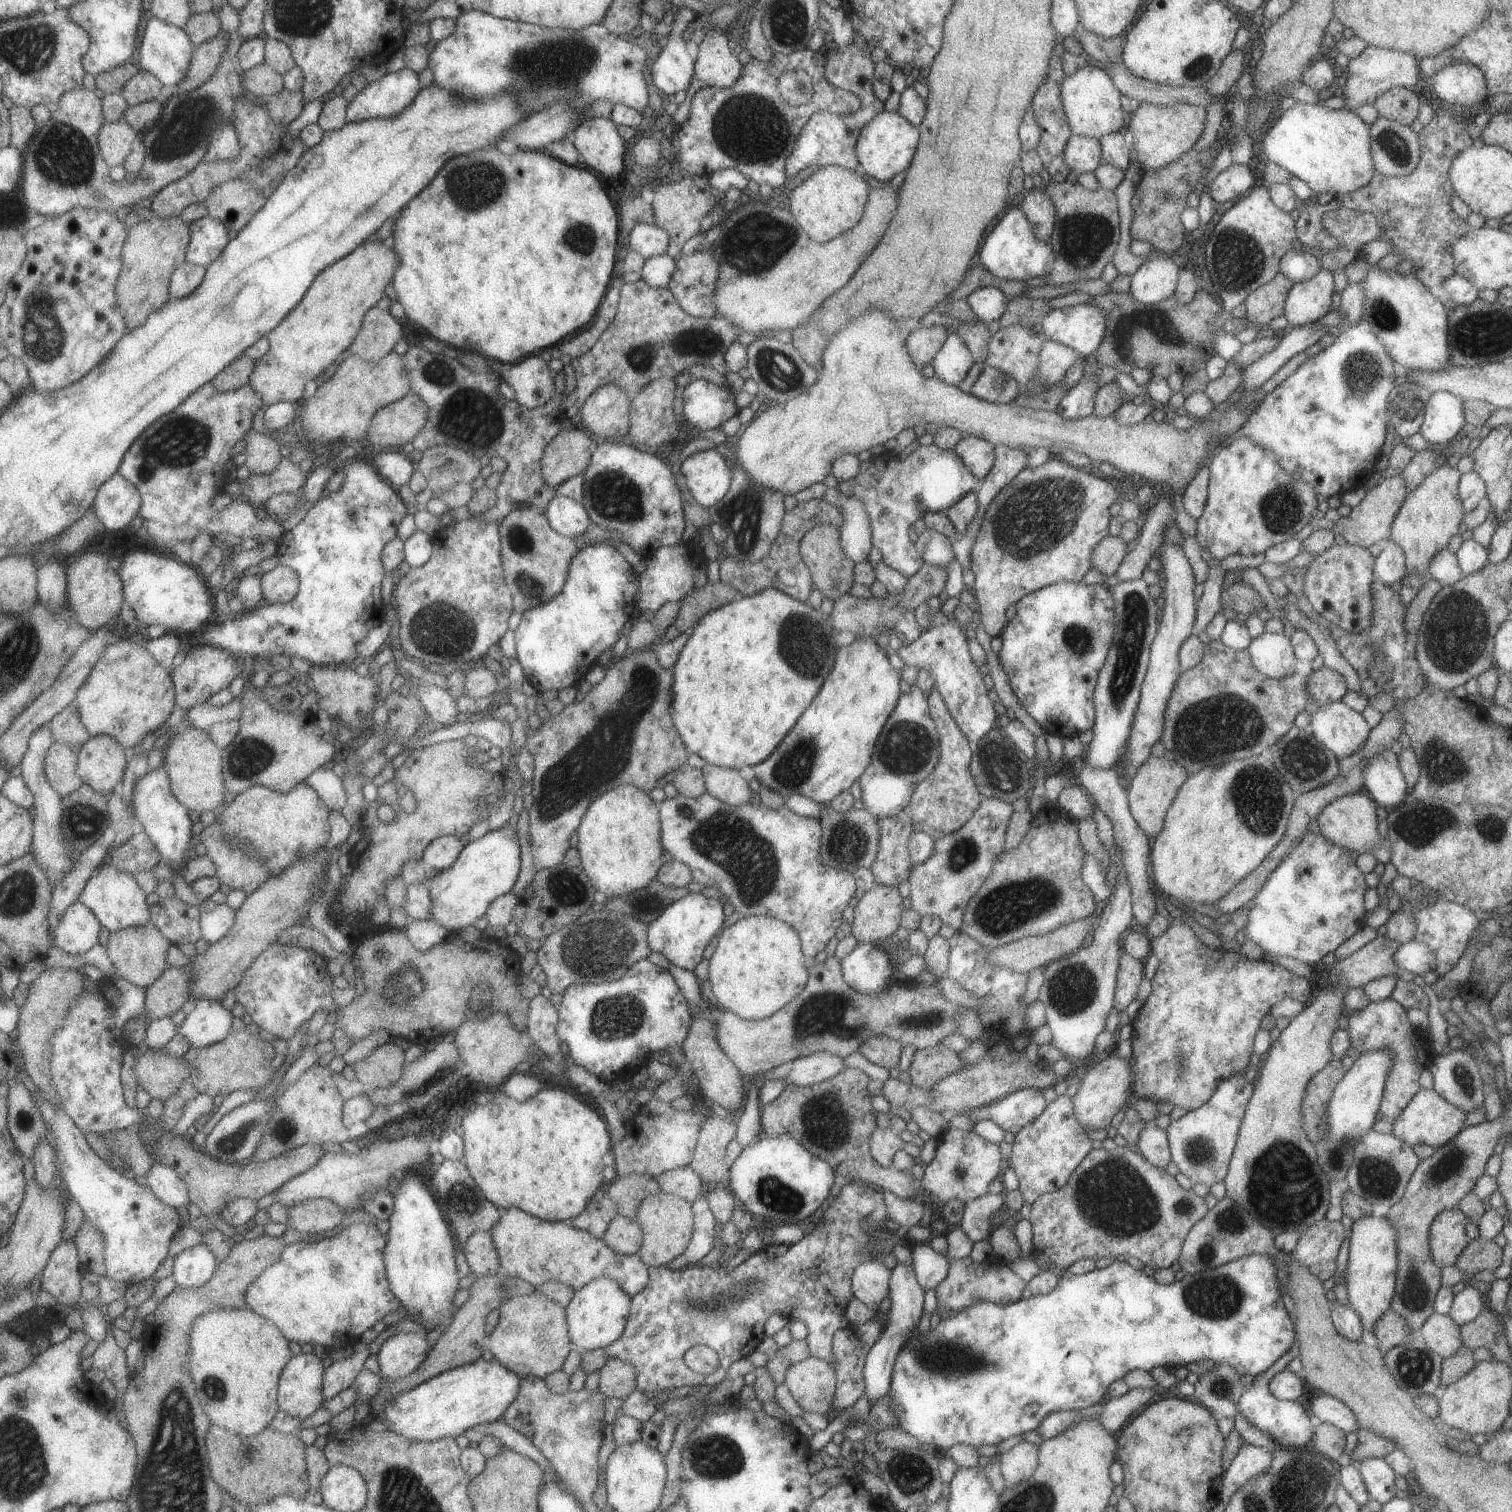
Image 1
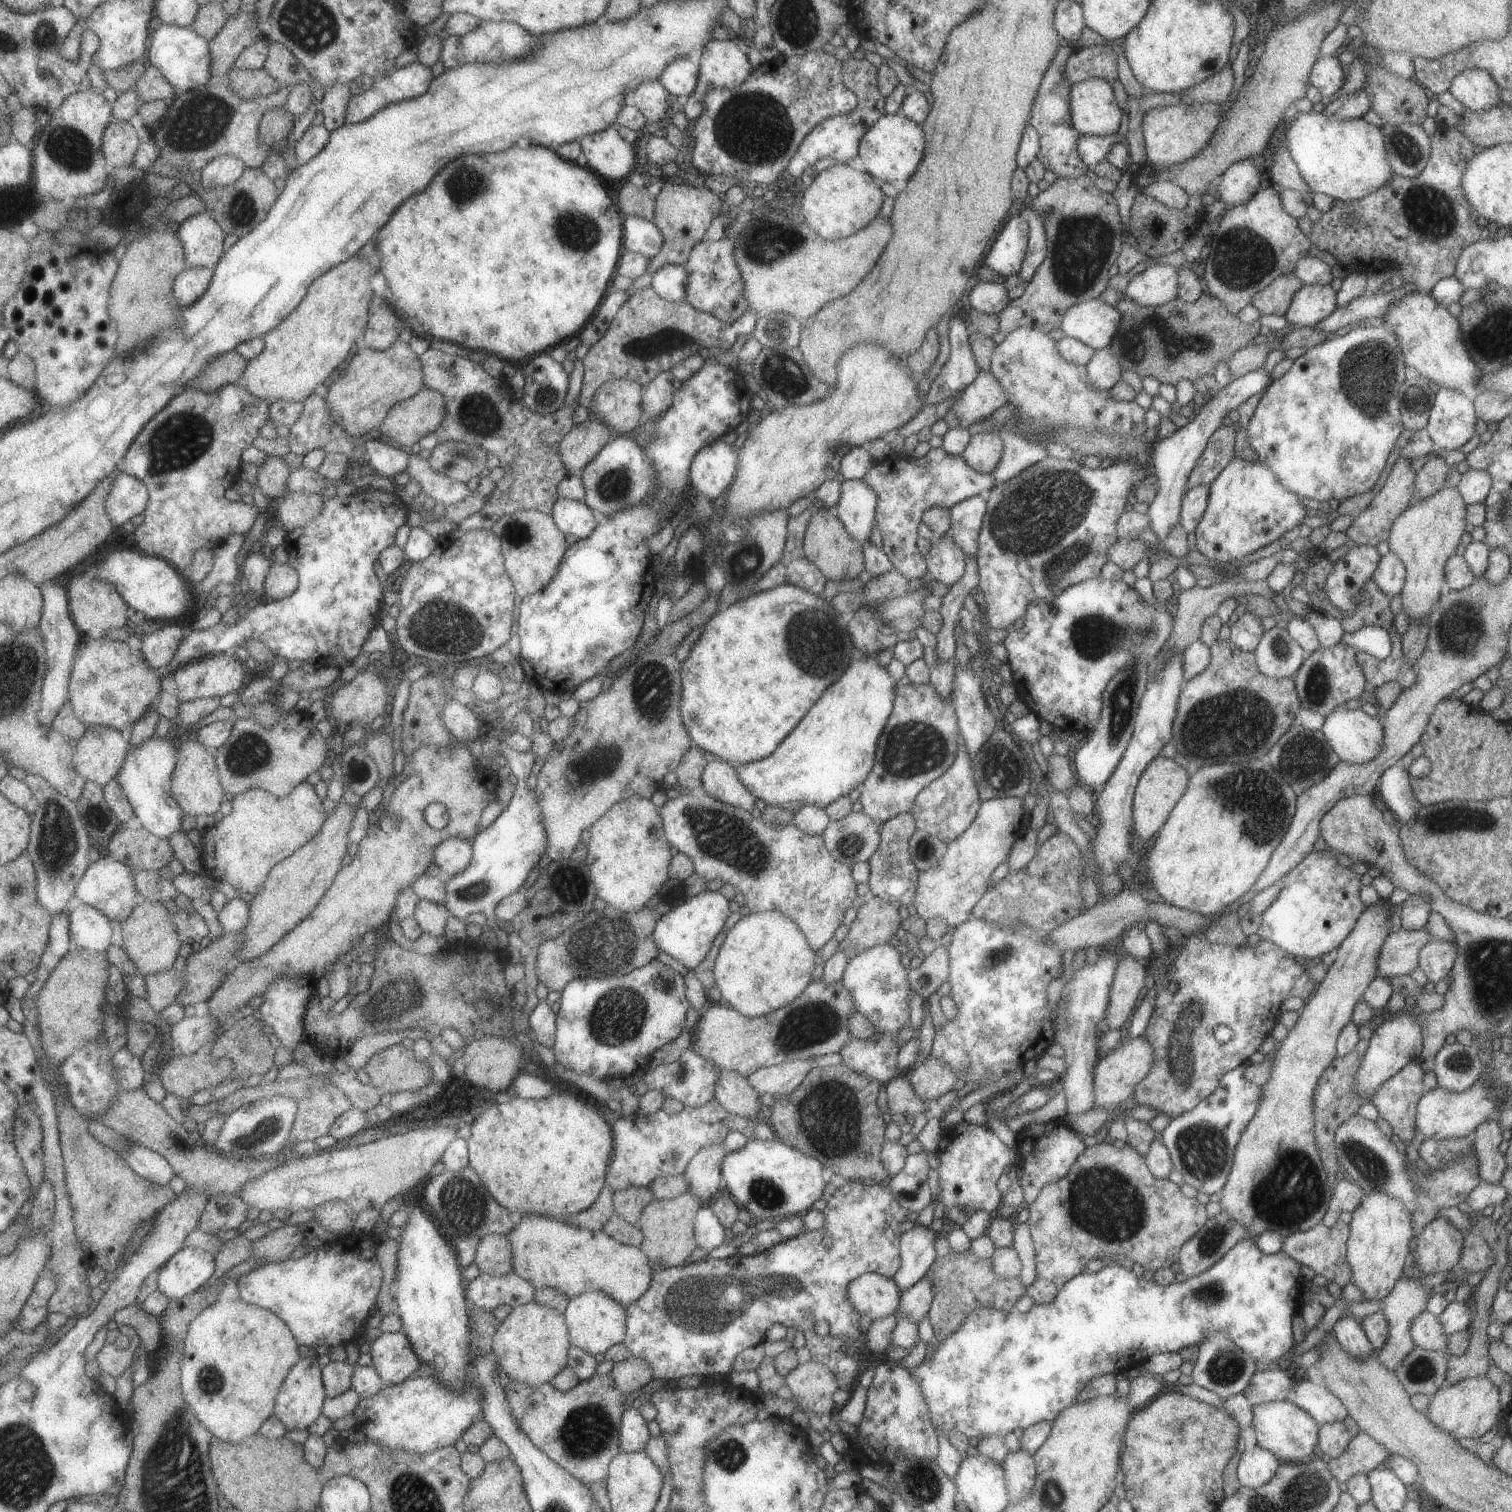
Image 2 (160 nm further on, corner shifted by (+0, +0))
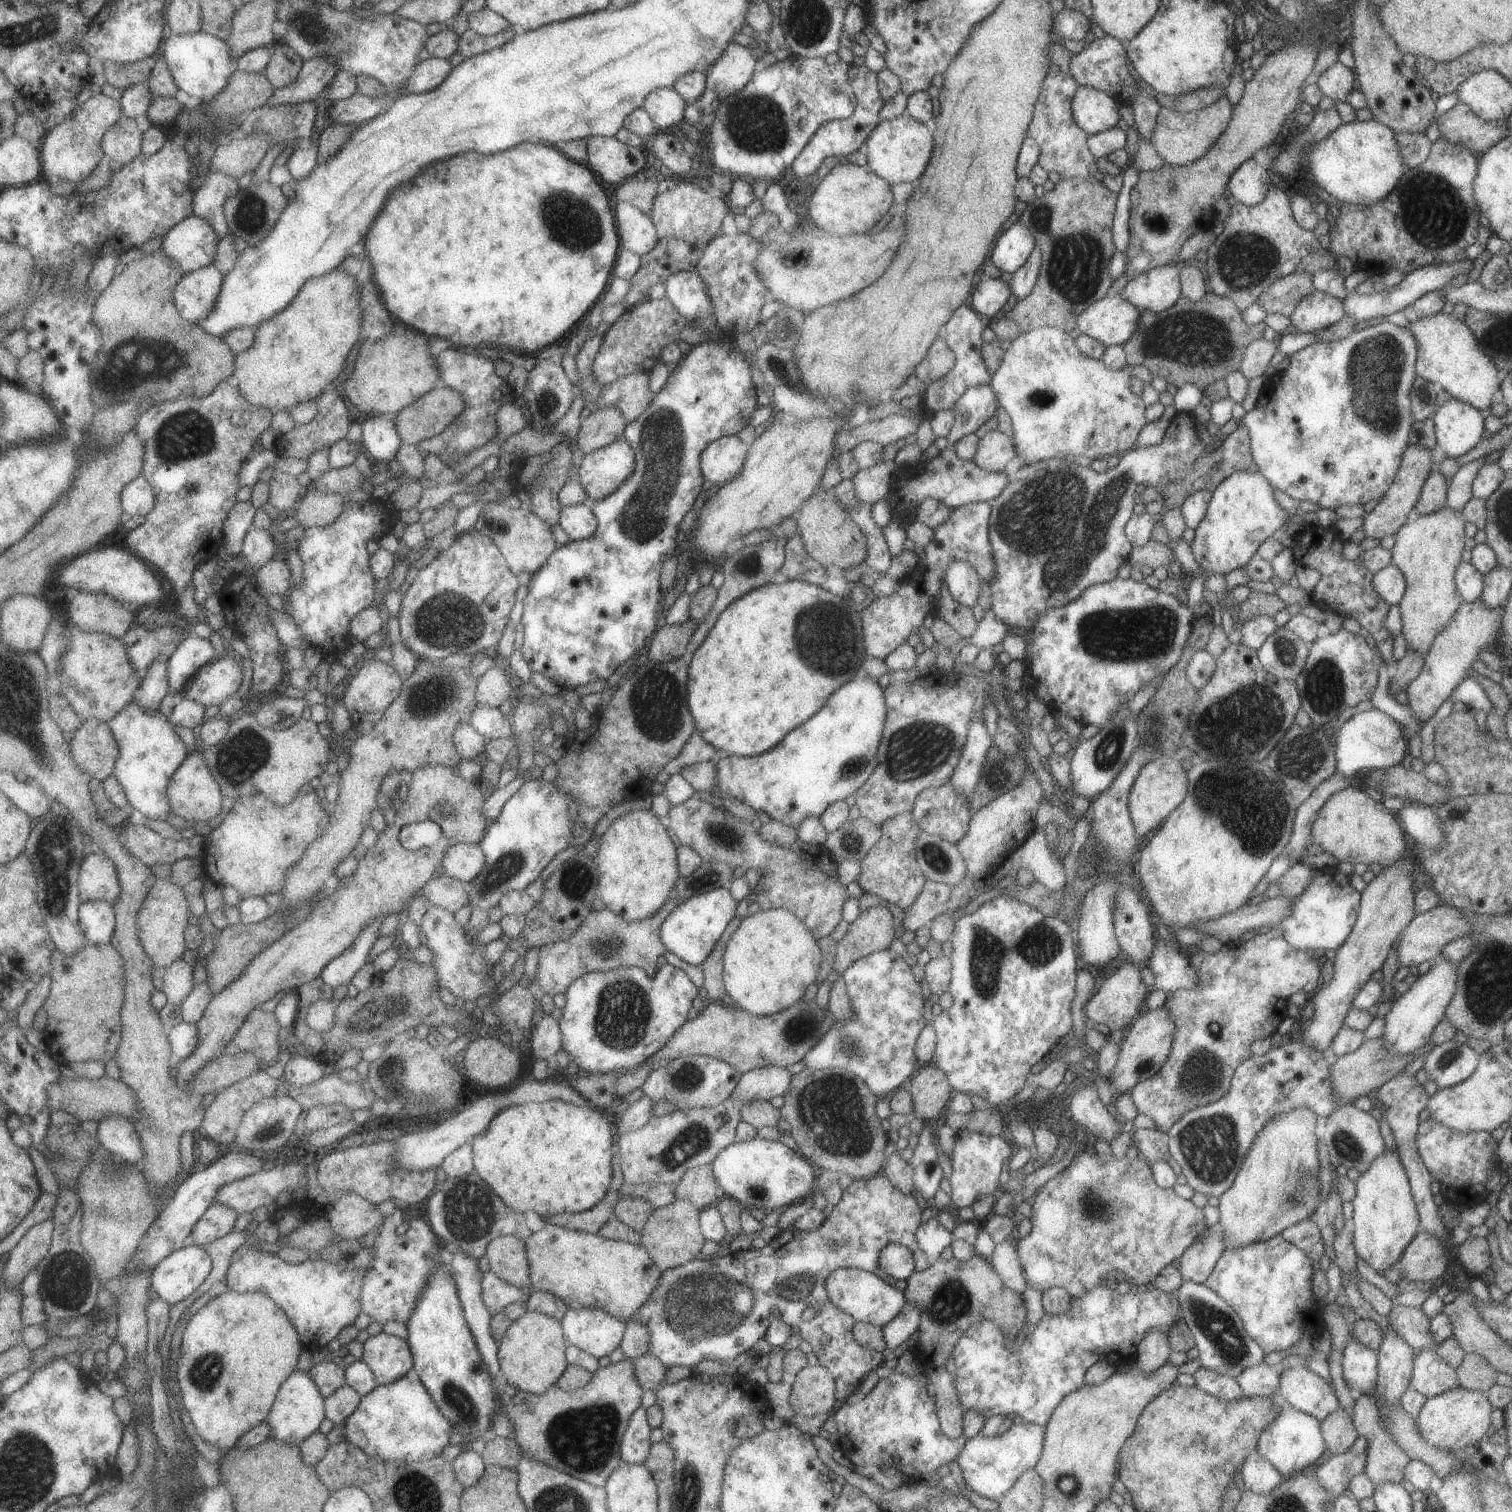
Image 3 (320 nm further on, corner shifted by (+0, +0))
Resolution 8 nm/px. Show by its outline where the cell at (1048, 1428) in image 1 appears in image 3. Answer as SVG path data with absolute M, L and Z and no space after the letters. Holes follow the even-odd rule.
M1025 1421L1012 1424L998 1435L985 1436L979 1432L966 1439L956 1458L965 1486L979 1496L997 1502L1023 1471L1035 1468L1041 1456L1043 1439L1044 1427Z

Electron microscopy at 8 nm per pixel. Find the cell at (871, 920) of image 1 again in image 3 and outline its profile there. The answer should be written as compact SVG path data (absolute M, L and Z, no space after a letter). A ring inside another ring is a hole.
M883 903L861 911L848 923L846 933L838 942L832 970L841 974L858 958L889 949L895 936L893 927L893 917Z

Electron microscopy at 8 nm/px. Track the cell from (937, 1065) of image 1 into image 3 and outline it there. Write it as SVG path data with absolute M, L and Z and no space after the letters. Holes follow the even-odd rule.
M922 1064L906 1084L915 1117L931 1120L945 1112L951 1088L945 1075L933 1064Z

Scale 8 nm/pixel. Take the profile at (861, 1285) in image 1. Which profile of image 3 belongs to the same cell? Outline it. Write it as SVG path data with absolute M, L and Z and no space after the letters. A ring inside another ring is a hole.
M855 1267L836 1268L831 1271L824 1282L831 1304L852 1316L855 1321L870 1325L886 1325L905 1304L903 1292L881 1280L875 1273Z

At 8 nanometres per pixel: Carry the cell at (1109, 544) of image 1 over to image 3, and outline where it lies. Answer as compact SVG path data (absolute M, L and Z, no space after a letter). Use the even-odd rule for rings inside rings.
M1151 538L1142 547L1132 547L1127 562L1135 568L1140 568L1145 564L1152 569L1166 567L1175 570L1169 544L1161 544Z

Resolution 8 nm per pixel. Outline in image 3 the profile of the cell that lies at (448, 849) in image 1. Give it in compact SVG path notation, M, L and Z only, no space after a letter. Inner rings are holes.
M457 843L446 850L442 858L443 872L447 877L471 882L482 871L484 854L478 843Z

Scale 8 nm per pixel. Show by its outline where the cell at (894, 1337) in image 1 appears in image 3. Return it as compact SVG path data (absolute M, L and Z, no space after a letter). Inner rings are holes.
M935 1214L916 1228L914 1237L930 1263L938 1259L939 1252L950 1246L953 1239L951 1233L939 1224Z

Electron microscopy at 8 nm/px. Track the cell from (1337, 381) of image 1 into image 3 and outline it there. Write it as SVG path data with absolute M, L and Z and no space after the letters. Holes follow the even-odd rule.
M1379 320L1378 324L1355 331L1345 338L1305 345L1290 355L1290 366L1284 372L1276 372L1267 379L1266 390L1261 395L1260 406L1256 410L1248 411L1239 421L1248 430L1250 438L1250 453L1257 465L1261 476L1267 480L1274 490L1283 491L1291 498L1307 501L1320 508L1335 510L1339 506L1365 504L1368 500L1379 500L1392 483L1400 467L1403 451L1409 446L1408 436L1411 425L1415 422L1410 409L1410 392L1416 377L1414 367L1416 361L1417 343L1407 327L1399 327L1389 321Z

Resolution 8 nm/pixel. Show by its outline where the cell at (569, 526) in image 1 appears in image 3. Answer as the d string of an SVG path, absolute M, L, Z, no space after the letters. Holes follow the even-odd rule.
M589 504L562 507L558 525L565 531L571 541L586 539L594 534L596 518Z

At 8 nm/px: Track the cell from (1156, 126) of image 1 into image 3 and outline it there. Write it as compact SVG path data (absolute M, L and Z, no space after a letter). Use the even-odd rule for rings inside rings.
M1221 95L1215 102L1199 111L1178 113L1160 107L1156 116L1156 125L1149 142L1167 165L1184 165L1202 157L1209 146L1223 132L1231 118L1233 106L1226 95Z

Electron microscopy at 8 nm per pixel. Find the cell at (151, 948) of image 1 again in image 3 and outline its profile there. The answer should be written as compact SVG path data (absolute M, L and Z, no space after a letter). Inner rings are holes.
M169 878L157 879L147 900L138 914L138 929L147 954L155 968L162 971L180 961L187 952L186 930L192 910L183 887L173 884Z

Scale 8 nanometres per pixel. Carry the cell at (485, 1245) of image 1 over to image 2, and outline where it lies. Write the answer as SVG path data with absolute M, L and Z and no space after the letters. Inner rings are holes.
M493 1233L481 1237L474 1263L481 1273L501 1276L512 1272L512 1250L505 1235Z

